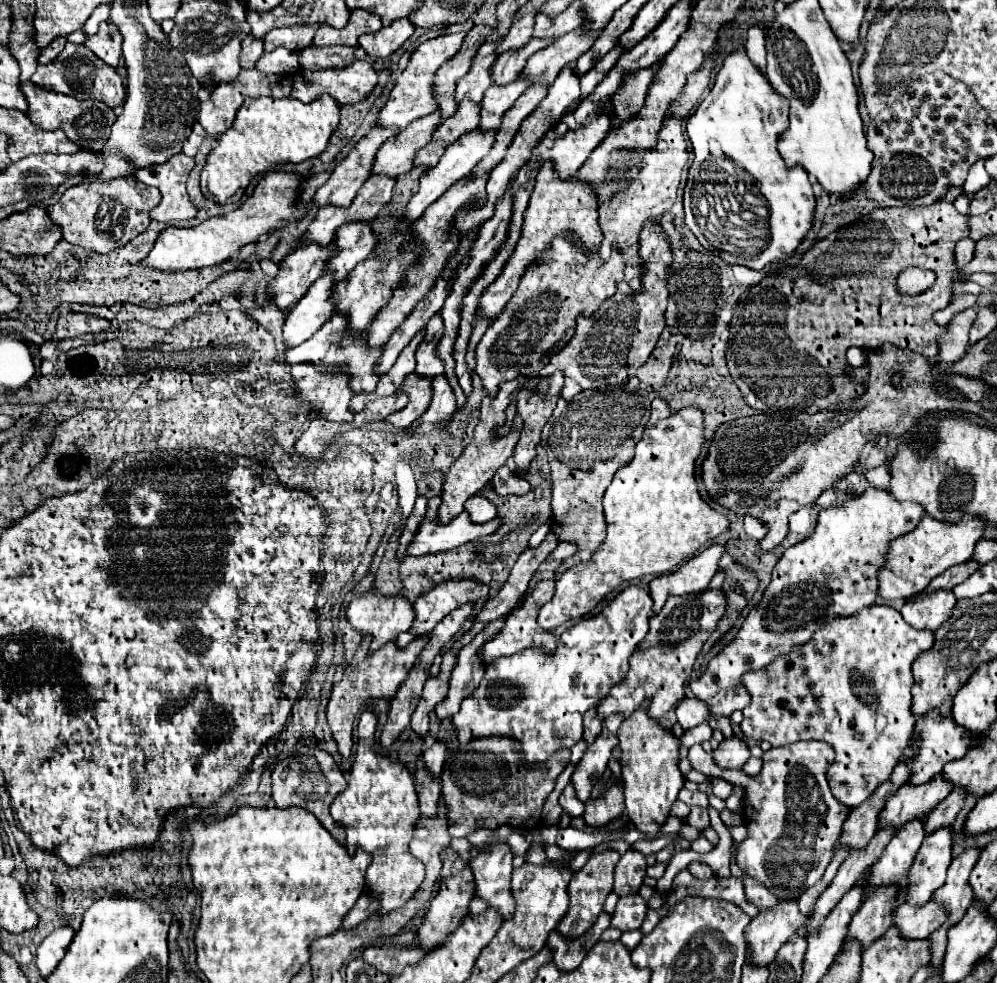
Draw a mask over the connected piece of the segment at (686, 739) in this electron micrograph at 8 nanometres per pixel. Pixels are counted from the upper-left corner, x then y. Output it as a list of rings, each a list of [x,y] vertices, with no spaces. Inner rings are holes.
[[[702,722],[698,724],[696,728],[690,728],[688,732],[684,732],[682,736],[682,746],[692,746],[692,744],[700,744],[704,740],[710,740],[712,738],[712,728],[708,722]]]

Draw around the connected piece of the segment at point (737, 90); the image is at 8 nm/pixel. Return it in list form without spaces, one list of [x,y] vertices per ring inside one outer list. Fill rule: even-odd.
[[[744,50],[726,56],[710,94],[686,122],[696,160],[684,188],[684,192],[694,192],[692,196],[684,196],[684,222],[706,250],[716,256],[722,252],[738,256],[742,264],[750,262],[748,266],[758,272],[770,262],[794,254],[814,222],[816,198],[808,174],[802,168],[788,170],[776,148],[784,128],[788,128],[788,102],[774,92]],[[710,144],[716,144],[728,160],[736,160],[736,164],[756,180],[758,192],[764,196],[762,204],[760,200],[738,200],[738,210],[732,210],[730,200],[718,194],[720,184],[702,184],[700,164],[708,160],[708,152],[712,152]],[[760,206],[764,206],[766,212],[760,210]],[[746,210],[750,210],[750,214],[746,214]]]

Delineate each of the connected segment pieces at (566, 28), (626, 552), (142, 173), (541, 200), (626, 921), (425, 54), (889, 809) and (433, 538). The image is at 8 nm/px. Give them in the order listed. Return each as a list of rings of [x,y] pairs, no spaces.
[[[572,2],[572,6],[568,6],[564,12],[556,14],[556,16],[548,16],[548,14],[540,12],[536,16],[534,36],[536,38],[546,38],[546,36],[560,38],[576,28],[580,28],[580,4]]]
[[[686,406],[644,430],[642,440],[636,444],[634,460],[624,468],[620,468],[620,472],[616,472],[610,488],[604,494],[604,514],[608,522],[606,540],[600,544],[600,548],[596,550],[590,562],[568,568],[564,574],[558,576],[556,594],[552,596],[552,600],[548,600],[542,606],[538,614],[538,624],[544,630],[550,632],[568,620],[580,620],[592,614],[592,610],[600,602],[604,602],[604,598],[610,592],[622,588],[630,580],[636,580],[644,574],[666,574],[676,570],[690,556],[696,556],[696,552],[706,542],[728,530],[728,518],[712,510],[698,494],[694,466],[702,446],[704,446],[704,418],[698,406]]]
[[[176,154],[172,160],[160,166],[148,166],[136,172],[136,178],[148,186],[156,186],[162,192],[162,202],[150,212],[152,220],[174,222],[192,220],[198,210],[188,200],[186,180],[194,168],[194,158],[186,154]]]
[[[544,164],[538,172],[536,188],[532,192],[530,206],[524,214],[522,238],[520,238],[514,254],[510,256],[508,264],[504,266],[502,274],[498,276],[498,280],[484,290],[484,294],[480,298],[478,316],[488,316],[490,320],[494,320],[504,310],[504,306],[508,304],[512,294],[516,292],[518,282],[520,282],[524,270],[528,268],[528,264],[532,264],[538,258],[538,252],[544,250],[556,234],[562,234],[562,232],[568,232],[568,230],[578,234],[580,242],[584,244],[584,248],[588,252],[596,252],[600,248],[602,232],[600,232],[600,226],[598,226],[596,192],[590,188],[588,182],[580,180],[578,176],[572,176],[572,180],[560,180],[560,176],[556,176],[552,164]]]
[[[624,896],[618,900],[618,906],[612,914],[612,928],[618,928],[622,932],[636,930],[642,926],[644,918],[648,914],[648,902],[642,900],[642,896]]]
[[[456,32],[456,34],[448,34],[448,36],[438,36],[434,40],[428,40],[424,44],[420,44],[416,48],[416,52],[410,56],[408,68],[402,72],[400,82],[394,86],[388,104],[382,108],[382,112],[378,114],[378,124],[380,126],[398,126],[398,128],[406,128],[410,122],[432,114],[438,108],[438,100],[436,100],[436,90],[434,90],[434,76],[438,72],[438,68],[452,60],[452,56],[456,56],[456,52],[460,52],[464,38],[468,36],[468,32]]]
[[[940,776],[916,788],[912,788],[912,784],[904,784],[886,800],[886,808],[880,814],[878,826],[880,828],[892,826],[898,830],[898,826],[914,820],[916,816],[924,818],[926,812],[930,812],[950,792],[952,792],[952,784],[944,784]]]
[[[430,498],[426,518],[424,518],[420,530],[416,532],[414,542],[408,548],[410,556],[426,556],[426,554],[436,554],[436,552],[446,552],[446,550],[458,548],[466,542],[490,536],[502,524],[500,518],[492,518],[490,522],[476,524],[470,520],[466,510],[462,510],[448,524],[440,524],[440,520],[436,520],[438,508],[440,508],[440,498]]]

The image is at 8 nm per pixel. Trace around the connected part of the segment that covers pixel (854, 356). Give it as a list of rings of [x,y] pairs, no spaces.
[[[850,348],[848,350],[848,364],[854,366],[854,368],[860,368],[866,364],[866,358],[868,358],[868,352],[860,350],[860,348]]]

